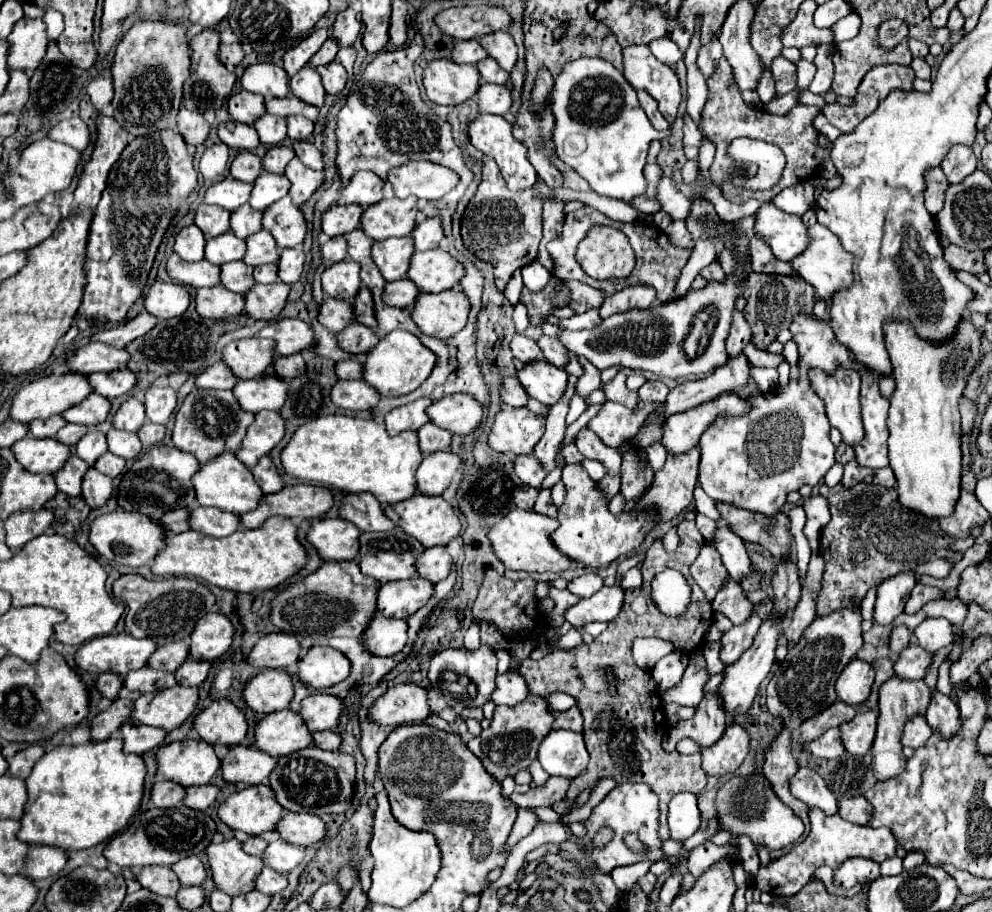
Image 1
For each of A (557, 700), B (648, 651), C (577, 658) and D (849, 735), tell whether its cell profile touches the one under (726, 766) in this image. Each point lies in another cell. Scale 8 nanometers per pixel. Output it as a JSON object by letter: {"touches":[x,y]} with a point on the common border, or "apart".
{"A":"apart","B":"apart","C":{"touches":[701,765]},"D":"apart"}

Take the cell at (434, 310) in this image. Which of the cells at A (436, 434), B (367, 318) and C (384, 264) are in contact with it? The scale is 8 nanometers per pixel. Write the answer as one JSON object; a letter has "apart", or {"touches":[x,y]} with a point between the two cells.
{"A":"apart","B":"apart","C":"apart"}

